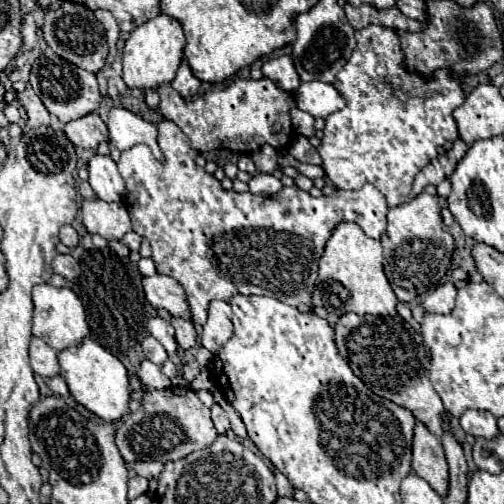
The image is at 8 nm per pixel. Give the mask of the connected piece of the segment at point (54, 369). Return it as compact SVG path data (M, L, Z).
M33 337L31 347L29 347L29 357L31 357L33 373L37 373L41 377L53 377L59 373L57 353L45 341Z

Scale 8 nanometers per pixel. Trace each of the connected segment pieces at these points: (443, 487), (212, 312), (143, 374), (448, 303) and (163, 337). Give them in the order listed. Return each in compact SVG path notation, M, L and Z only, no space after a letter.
M421 421L415 423L413 435L413 471L423 477L441 497L447 495L449 471L439 437L435 437Z
M211 301L209 303L209 319L203 325L201 345L211 353L217 353L221 345L231 337L233 323L229 319L231 307L225 301Z
M147 359L141 363L141 367L137 371L137 377L141 379L143 385L149 385L153 389L167 389L167 387L171 387L171 379L163 375L161 367L151 363L151 361L147 361Z
M447 281L441 287L437 287L421 305L427 313L449 313L455 307L455 297L457 289L451 281Z
M151 317L151 319L147 321L147 331L149 331L157 341L161 341L161 345L167 349L169 355L177 353L179 347L177 347L177 341L175 341L175 331L173 331L173 327L171 327L169 321L165 321L165 319L161 319L161 317Z

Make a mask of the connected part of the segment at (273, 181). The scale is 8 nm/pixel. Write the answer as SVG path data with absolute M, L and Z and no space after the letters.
M255 174L252 179L248 182L249 192L253 194L259 193L278 193L282 188L283 184L281 180L276 178L273 174Z

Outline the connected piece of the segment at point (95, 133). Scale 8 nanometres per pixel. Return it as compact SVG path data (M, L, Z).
M89 113L81 119L65 123L63 131L75 147L83 147L83 149L95 149L101 141L109 139L107 125L101 121L97 113Z

